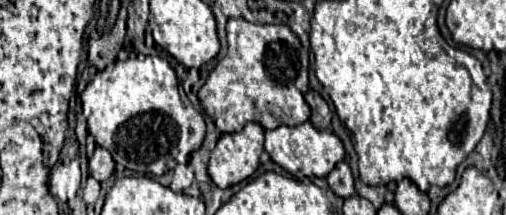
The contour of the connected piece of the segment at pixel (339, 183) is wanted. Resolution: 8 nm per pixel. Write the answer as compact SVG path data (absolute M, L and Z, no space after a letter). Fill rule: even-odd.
M338 162L334 166L334 170L326 176L328 184L330 184L330 190L336 194L336 196L342 196L342 198L348 198L354 194L354 178L352 178L352 172L348 168L346 162Z

